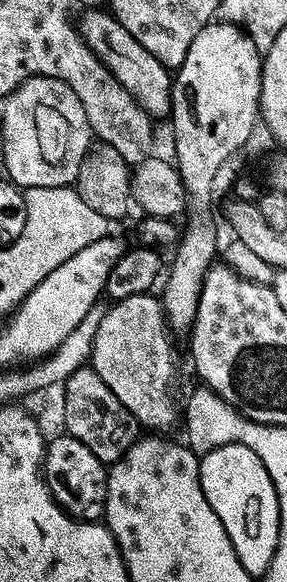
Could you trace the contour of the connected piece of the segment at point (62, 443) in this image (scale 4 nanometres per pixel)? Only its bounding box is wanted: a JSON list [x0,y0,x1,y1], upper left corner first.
[45,435,108,522]

